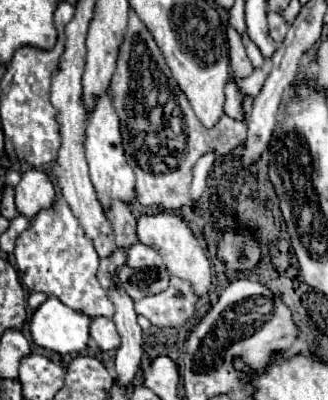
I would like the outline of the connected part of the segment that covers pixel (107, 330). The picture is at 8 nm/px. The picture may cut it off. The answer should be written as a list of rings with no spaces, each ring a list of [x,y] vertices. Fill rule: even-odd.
[[[95,317],[91,319],[91,339],[95,341],[95,345],[101,349],[101,351],[111,351],[111,349],[117,349],[121,339],[119,339],[119,333],[113,325],[111,319],[105,319],[105,317]]]

